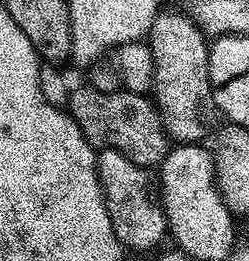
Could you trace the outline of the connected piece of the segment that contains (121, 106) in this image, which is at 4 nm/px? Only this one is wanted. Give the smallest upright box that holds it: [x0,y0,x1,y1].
[67,84,171,167]

